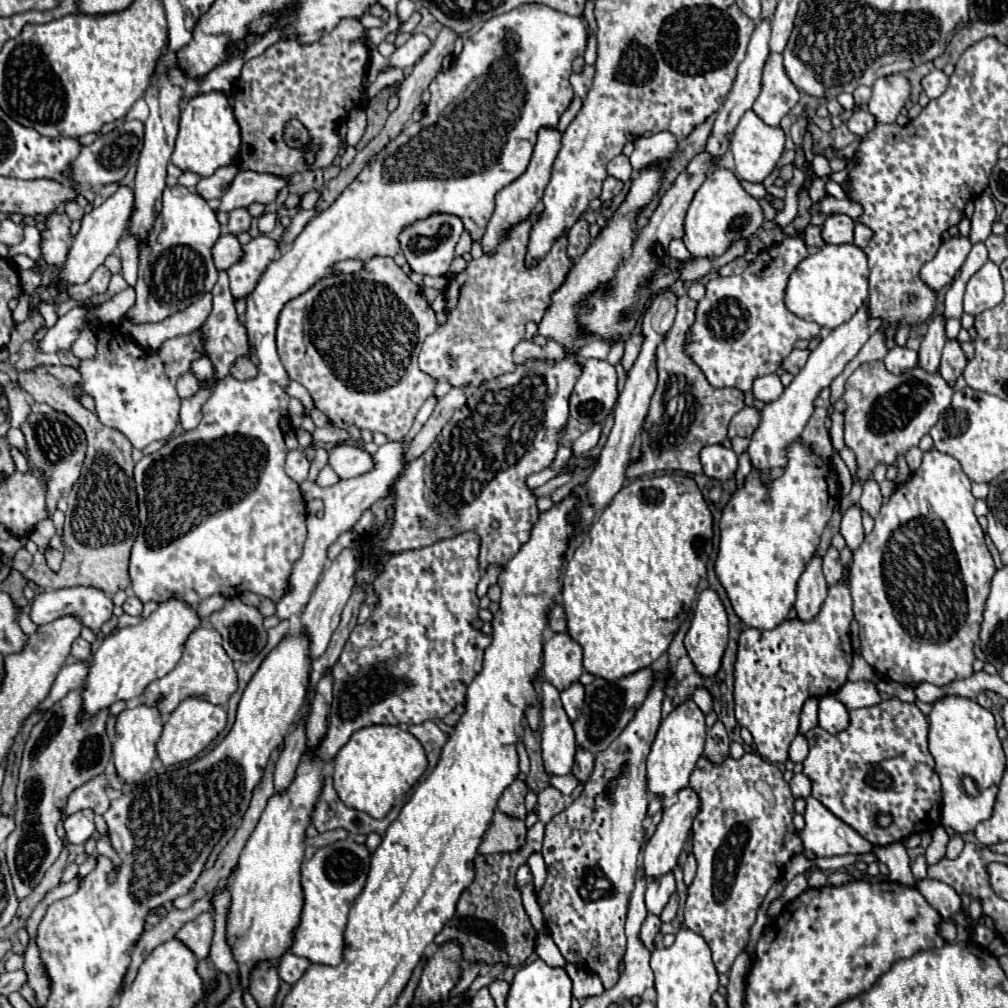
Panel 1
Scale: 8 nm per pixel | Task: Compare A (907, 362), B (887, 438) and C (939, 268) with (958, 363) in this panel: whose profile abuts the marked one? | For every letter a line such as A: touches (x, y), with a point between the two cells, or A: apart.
A: apart
B: touches (944, 379)
C: apart

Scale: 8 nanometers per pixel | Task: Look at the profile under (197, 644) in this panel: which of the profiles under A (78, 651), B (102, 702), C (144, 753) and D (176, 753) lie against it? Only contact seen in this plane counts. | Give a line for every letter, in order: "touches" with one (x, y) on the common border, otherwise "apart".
A: apart
B: touches (178, 661)
C: touches (154, 708)
D: touches (195, 696)

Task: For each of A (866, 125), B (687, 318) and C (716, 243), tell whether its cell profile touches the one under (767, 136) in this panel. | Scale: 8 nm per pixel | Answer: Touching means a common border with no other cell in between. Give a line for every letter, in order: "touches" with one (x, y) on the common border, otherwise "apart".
A: apart
B: apart
C: touches (734, 173)

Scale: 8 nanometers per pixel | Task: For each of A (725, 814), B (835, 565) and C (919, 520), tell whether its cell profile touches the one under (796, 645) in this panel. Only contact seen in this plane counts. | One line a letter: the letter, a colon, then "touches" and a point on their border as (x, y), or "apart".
A: touches (765, 758)
B: touches (838, 579)
C: touches (850, 594)

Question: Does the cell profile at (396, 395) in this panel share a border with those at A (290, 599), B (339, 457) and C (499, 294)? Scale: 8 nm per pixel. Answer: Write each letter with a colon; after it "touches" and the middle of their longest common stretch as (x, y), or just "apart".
A: touches (396, 440)
B: apart
C: touches (418, 355)

